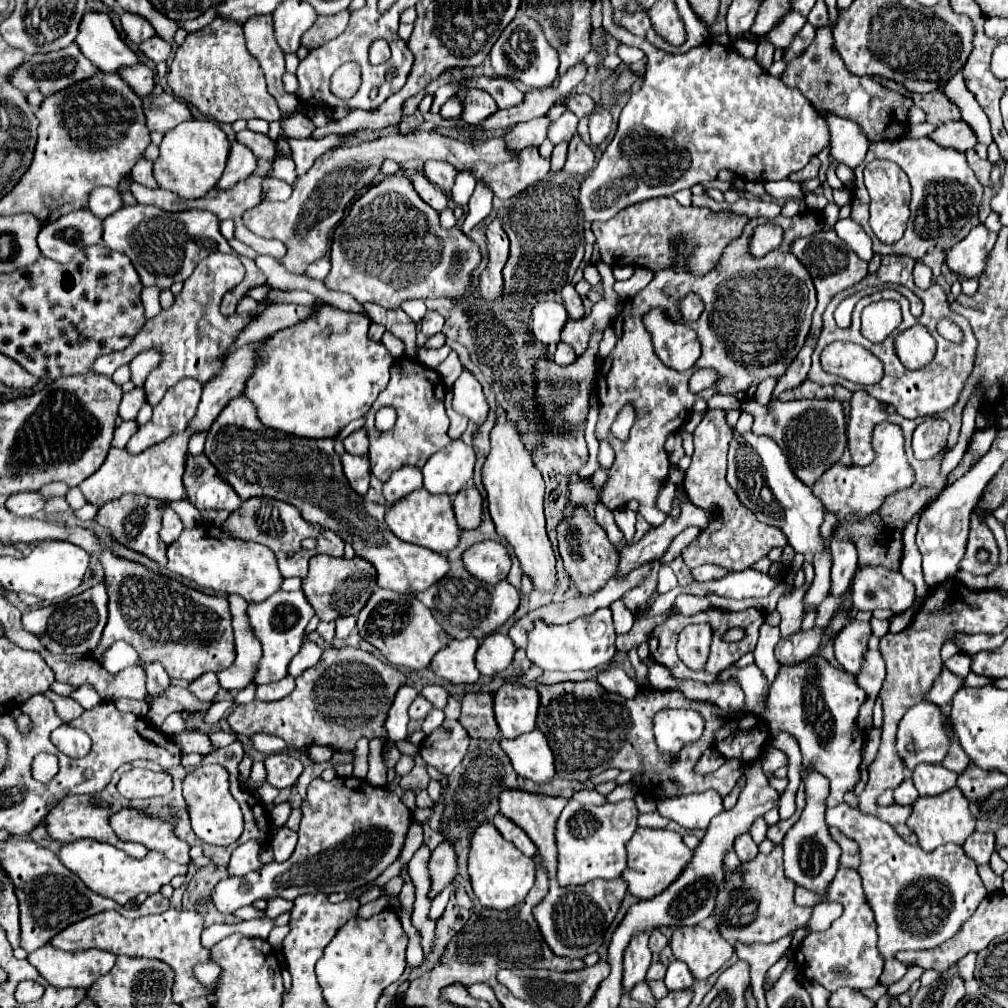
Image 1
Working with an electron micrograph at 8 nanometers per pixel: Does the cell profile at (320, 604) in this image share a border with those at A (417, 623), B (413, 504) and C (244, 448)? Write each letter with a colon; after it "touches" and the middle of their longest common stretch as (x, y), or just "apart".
A: touches (367, 601)
B: apart
C: touches (371, 565)

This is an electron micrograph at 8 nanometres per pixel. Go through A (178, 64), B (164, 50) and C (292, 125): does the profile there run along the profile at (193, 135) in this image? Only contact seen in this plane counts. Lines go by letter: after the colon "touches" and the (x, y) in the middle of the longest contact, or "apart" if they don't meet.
A: touches (212, 119)
B: apart
C: apart

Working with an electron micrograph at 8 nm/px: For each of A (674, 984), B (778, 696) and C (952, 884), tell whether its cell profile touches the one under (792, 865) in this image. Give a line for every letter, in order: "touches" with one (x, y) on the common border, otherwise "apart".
A: apart
B: touches (825, 777)
C: touches (825, 817)

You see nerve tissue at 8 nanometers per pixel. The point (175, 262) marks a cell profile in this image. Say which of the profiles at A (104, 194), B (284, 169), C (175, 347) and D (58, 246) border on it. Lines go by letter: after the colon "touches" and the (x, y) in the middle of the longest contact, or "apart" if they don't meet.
A: touches (114, 213)
B: apart
C: touches (206, 257)
D: touches (102, 230)

